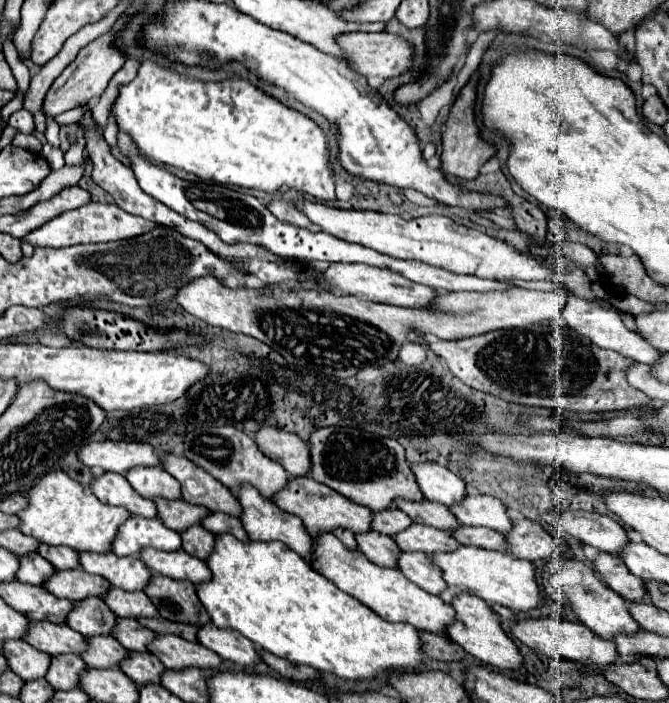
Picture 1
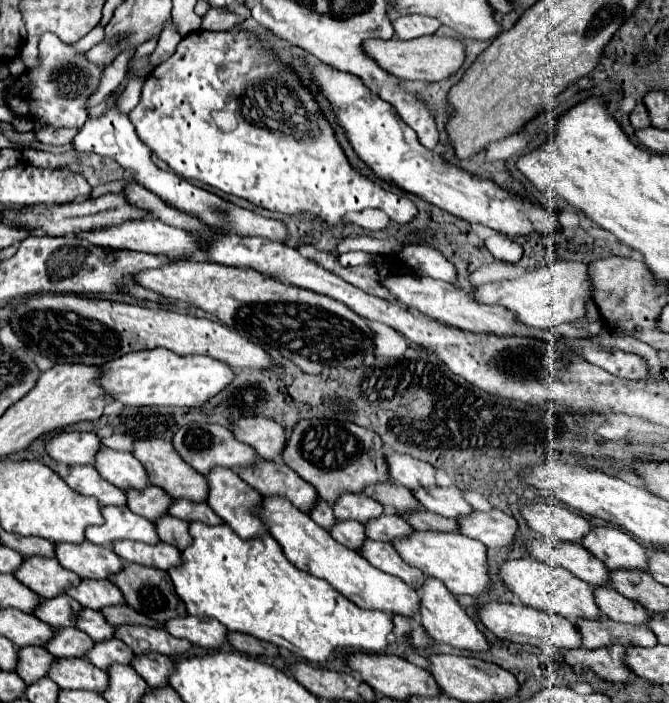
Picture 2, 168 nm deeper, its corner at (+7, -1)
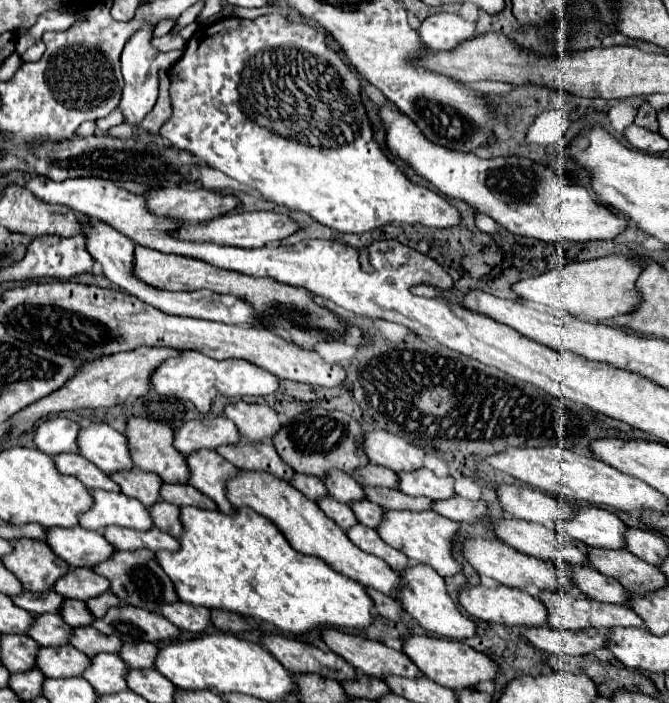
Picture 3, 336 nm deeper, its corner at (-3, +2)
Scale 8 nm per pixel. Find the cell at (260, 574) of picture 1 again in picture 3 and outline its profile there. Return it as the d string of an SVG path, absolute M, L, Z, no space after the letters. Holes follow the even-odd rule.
M183 505L181 525L183 533L179 537L179 551L157 551L155 557L163 571L171 577L175 591L181 601L207 609L227 609L233 613L257 617L275 625L283 633L303 635L311 629L337 627L337 629L365 629L373 621L373 601L361 583L337 573L323 559L309 557L295 551L285 535L259 513L247 507L239 507L233 515L221 511L205 511L197 507Z

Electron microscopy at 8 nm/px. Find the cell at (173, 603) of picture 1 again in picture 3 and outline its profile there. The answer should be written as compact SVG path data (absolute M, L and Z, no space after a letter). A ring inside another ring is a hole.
M141 549L139 551L115 551L107 561L101 561L99 565L95 565L93 571L103 575L111 585L111 593L115 593L127 605L157 611L159 605L177 601L171 579L163 573L161 565L155 561L153 551L149 551L149 549L143 549L143 551Z

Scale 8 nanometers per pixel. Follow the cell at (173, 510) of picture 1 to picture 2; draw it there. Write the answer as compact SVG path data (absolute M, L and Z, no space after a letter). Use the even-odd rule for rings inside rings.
M147 486L145 490L129 490L127 498L129 508L151 522L157 522L161 516L167 516L173 502L171 496L157 486Z

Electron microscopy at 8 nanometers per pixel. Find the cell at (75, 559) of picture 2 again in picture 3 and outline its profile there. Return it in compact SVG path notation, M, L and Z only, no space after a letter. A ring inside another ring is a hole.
M79 525L75 529L45 529L47 537L45 543L51 551L67 561L73 567L93 567L99 561L111 557L113 547L101 533L87 531Z

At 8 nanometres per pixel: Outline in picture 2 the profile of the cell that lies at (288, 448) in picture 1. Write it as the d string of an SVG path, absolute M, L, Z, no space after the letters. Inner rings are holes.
M263 416L241 418L233 426L233 434L243 444L249 444L251 448L255 448L255 452L263 460L275 460L277 456L281 456L287 440L283 426Z

